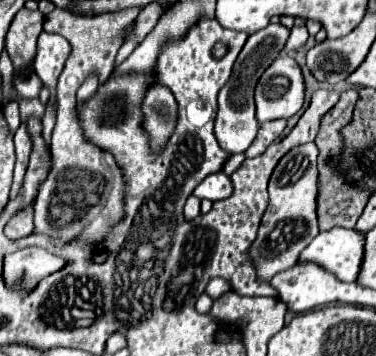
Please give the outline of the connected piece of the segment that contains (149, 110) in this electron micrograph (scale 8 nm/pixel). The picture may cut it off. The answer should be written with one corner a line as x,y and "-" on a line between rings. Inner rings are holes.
165,86
149,88
143,100
143,116
143,126
151,136
151,146
155,150
161,150
173,134
177,120
177,104
173,94

